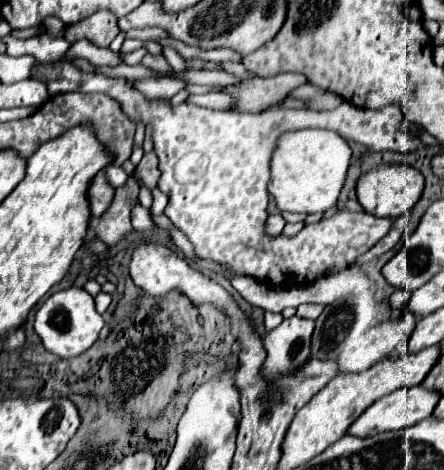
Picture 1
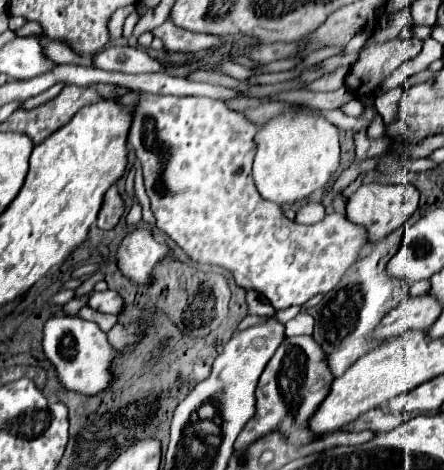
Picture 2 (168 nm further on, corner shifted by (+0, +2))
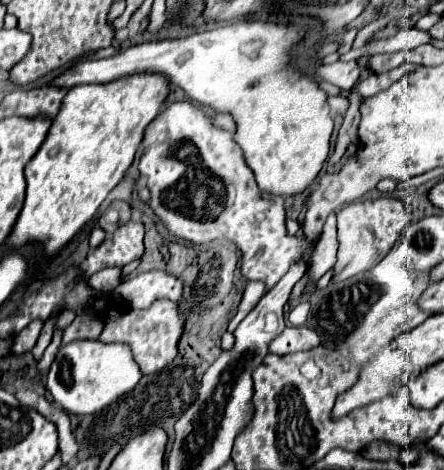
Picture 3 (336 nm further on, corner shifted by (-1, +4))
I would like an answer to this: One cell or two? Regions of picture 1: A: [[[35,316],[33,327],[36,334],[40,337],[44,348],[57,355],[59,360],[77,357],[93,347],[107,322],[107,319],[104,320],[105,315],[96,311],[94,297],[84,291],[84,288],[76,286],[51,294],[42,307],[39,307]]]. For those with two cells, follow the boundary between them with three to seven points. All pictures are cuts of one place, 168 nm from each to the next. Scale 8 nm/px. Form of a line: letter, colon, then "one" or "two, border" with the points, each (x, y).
A: one

